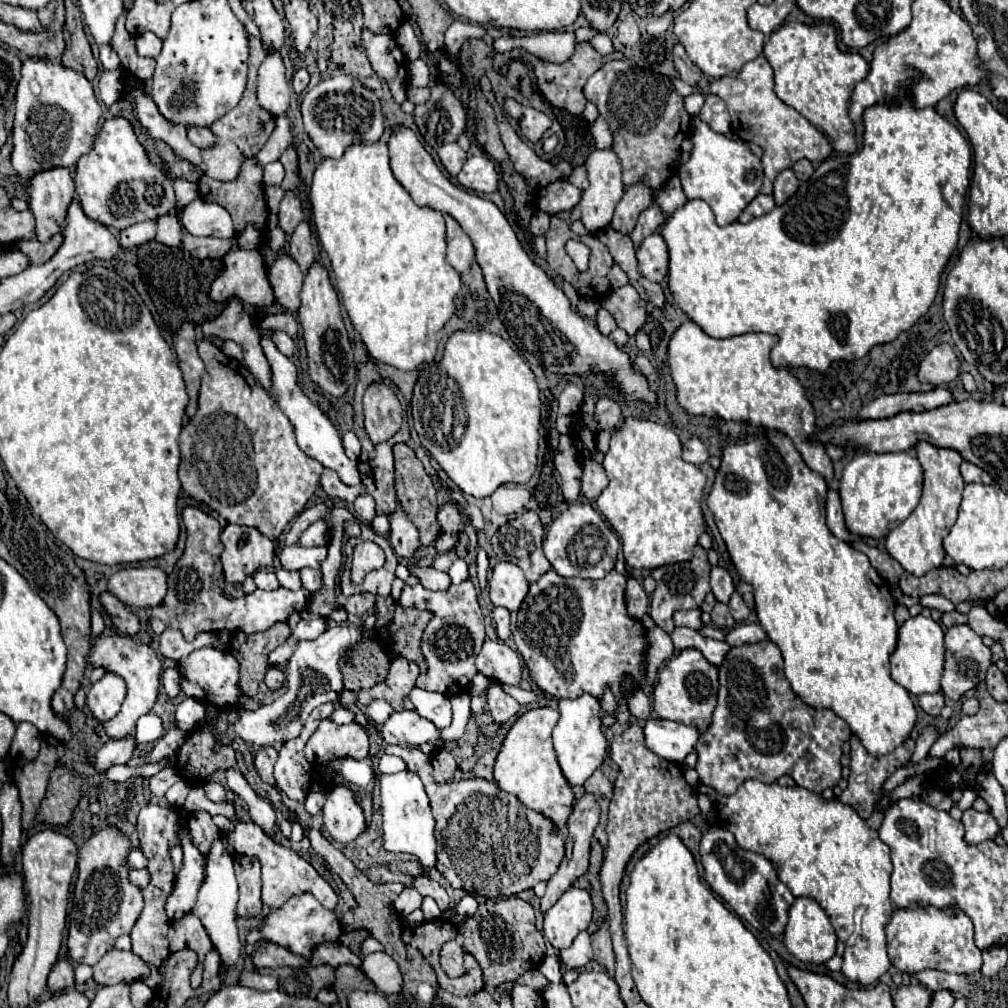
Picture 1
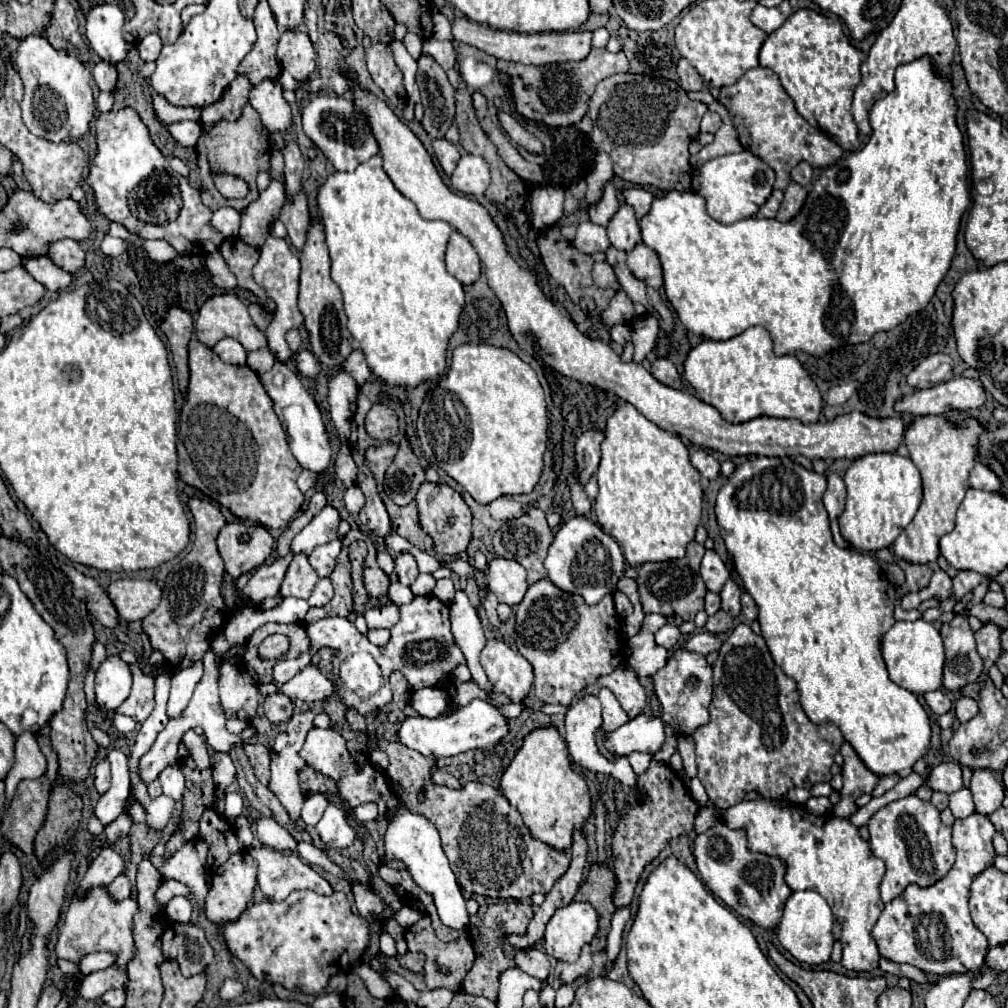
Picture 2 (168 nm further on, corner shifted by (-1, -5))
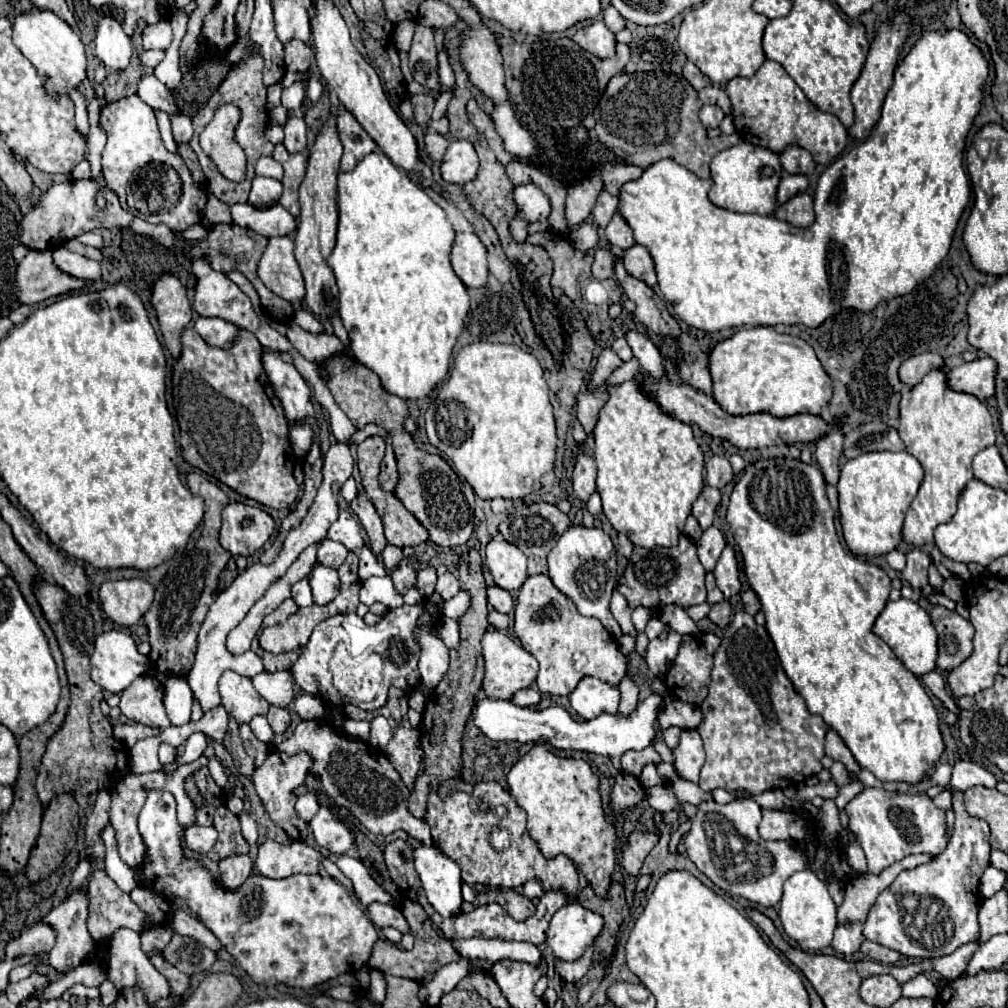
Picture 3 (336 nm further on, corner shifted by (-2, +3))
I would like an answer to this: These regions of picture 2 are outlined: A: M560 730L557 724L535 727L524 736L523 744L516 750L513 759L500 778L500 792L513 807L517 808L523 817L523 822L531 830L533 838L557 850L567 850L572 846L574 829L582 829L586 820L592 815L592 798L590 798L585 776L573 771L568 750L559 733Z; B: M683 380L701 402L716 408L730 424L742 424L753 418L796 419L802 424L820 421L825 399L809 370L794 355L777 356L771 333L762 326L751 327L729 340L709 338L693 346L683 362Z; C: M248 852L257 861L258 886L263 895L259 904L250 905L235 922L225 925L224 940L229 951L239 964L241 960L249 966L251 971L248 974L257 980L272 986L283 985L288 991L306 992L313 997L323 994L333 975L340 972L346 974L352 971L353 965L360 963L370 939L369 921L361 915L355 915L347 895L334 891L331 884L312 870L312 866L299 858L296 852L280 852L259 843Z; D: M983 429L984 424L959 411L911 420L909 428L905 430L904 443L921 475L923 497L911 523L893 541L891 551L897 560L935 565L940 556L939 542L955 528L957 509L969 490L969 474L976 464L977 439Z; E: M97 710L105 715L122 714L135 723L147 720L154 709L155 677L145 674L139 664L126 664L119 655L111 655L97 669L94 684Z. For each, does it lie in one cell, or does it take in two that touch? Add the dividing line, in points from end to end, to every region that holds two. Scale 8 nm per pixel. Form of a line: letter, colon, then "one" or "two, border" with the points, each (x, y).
A: one
B: one
C: two, border (334, 893), (322, 895), (303, 888), (291, 891), (281, 901), (262, 900)
D: one
E: two, border (129, 664), (131, 674), (130, 689), (126, 698), (114, 712)

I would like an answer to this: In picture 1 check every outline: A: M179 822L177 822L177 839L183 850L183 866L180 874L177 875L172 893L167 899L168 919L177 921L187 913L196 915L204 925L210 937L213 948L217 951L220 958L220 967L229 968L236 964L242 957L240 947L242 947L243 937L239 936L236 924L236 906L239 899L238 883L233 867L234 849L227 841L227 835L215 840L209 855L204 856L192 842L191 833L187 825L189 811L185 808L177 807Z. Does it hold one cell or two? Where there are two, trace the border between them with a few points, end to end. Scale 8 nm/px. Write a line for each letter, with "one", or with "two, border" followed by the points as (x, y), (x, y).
A: two, border (206, 856), (203, 879), (197, 890), (195, 902), (191, 907), (192, 911)

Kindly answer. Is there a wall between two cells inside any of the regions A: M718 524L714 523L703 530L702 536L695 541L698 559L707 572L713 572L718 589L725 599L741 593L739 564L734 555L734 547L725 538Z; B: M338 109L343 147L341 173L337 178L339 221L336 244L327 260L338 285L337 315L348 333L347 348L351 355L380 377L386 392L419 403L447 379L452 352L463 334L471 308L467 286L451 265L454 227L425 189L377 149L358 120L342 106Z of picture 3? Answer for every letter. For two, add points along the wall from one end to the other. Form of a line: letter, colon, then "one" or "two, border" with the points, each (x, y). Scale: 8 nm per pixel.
A: two, border (729, 543), (721, 551), (713, 571)
B: two, border (377, 149), (370, 151), (349, 171), (341, 172)

